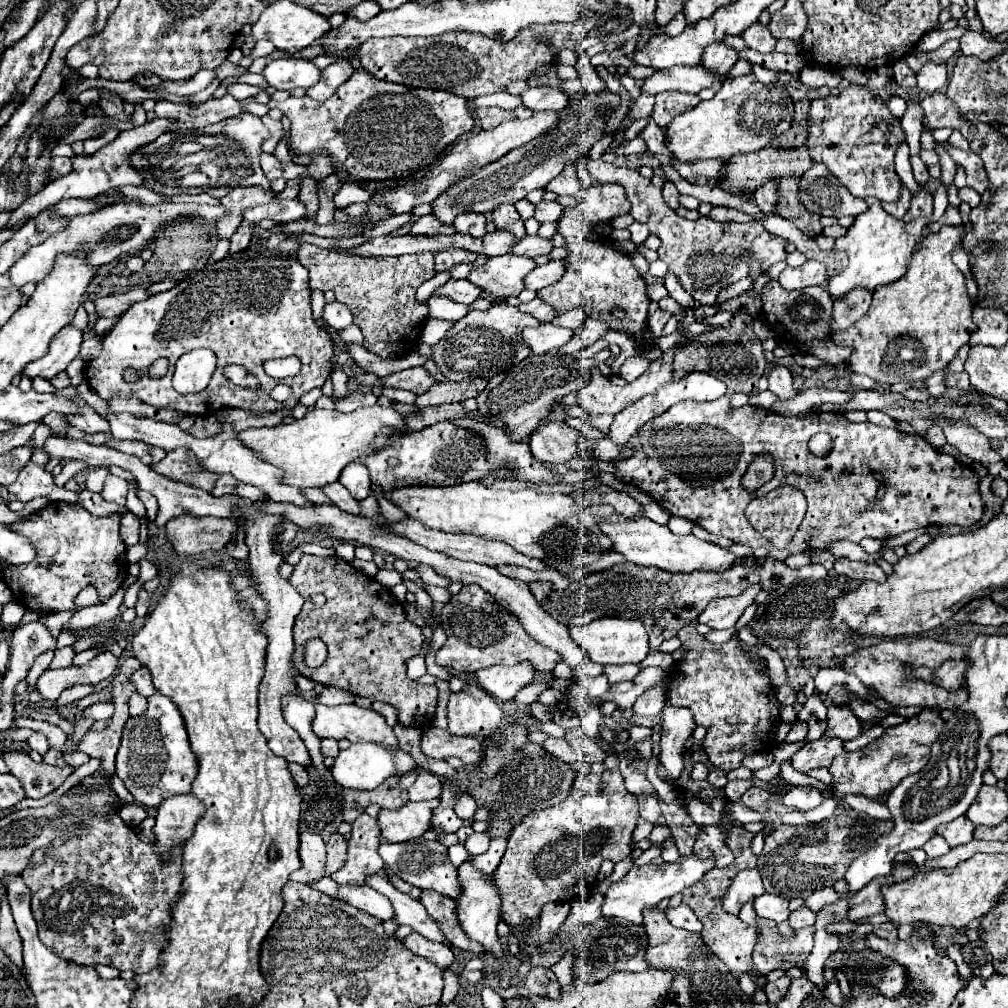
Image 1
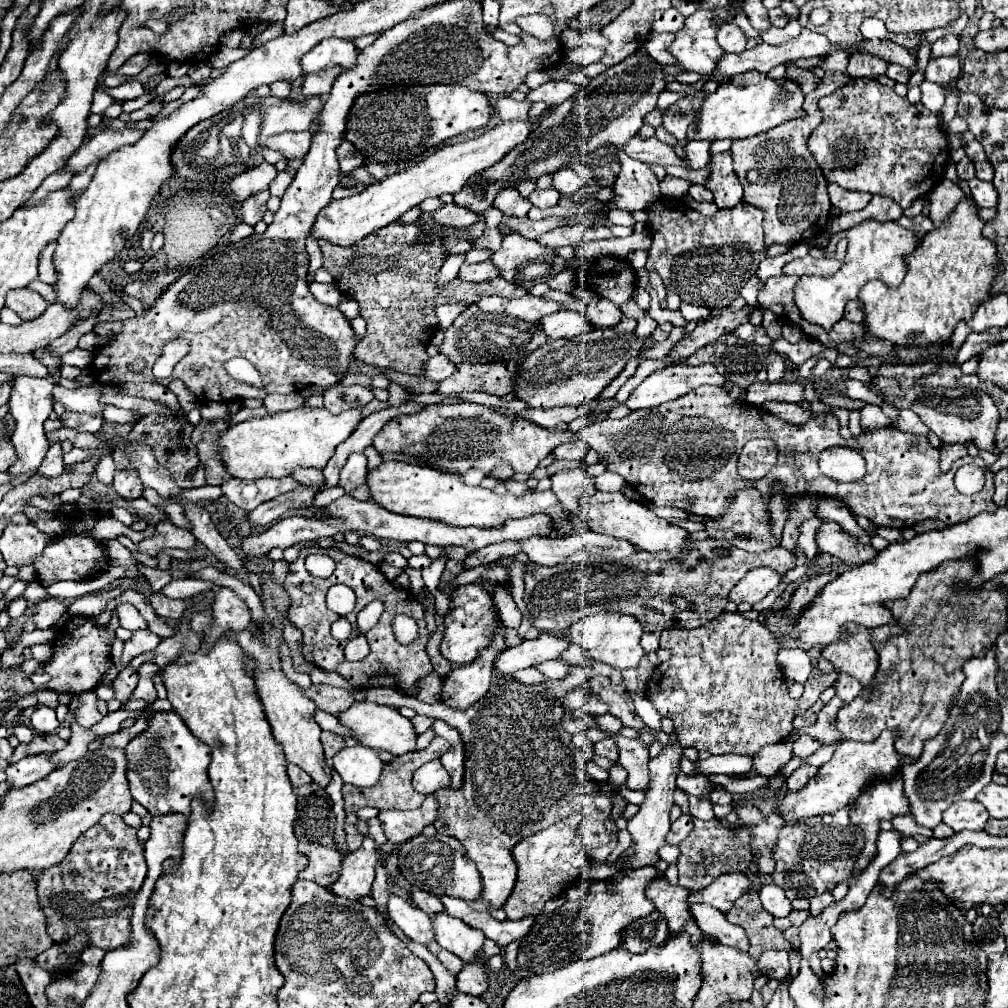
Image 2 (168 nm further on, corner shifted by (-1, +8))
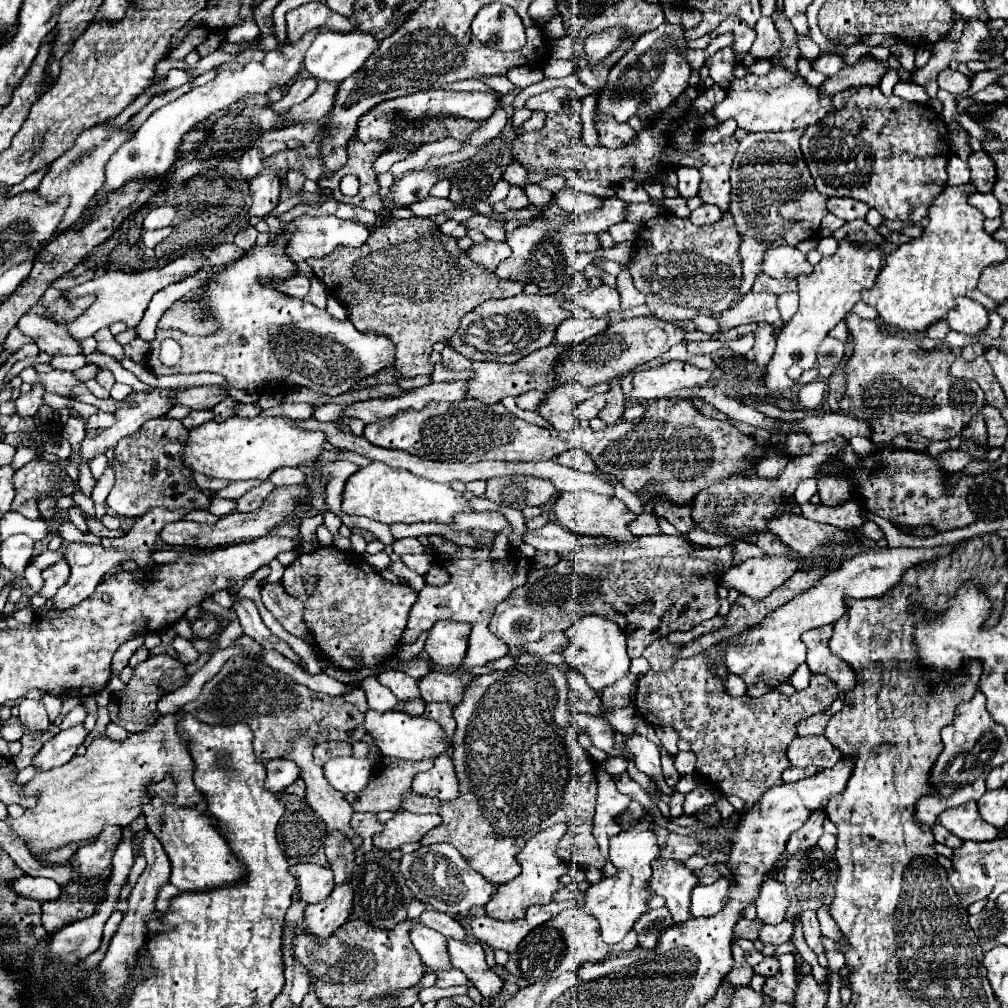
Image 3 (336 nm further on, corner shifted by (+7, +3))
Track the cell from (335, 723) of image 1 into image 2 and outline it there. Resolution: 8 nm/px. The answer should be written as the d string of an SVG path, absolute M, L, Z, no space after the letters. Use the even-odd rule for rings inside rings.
M354 702L348 710L340 712L338 722L346 728L352 730L352 738L364 746L370 748L378 748L378 750L386 750L394 756L402 756L406 752L412 752L416 746L416 732L414 726L408 718L400 716L398 710L390 708L390 706L380 706L380 704L372 704L372 702Z

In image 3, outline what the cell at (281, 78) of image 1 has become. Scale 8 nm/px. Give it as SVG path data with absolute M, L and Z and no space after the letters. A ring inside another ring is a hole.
M352 31L352 33L318 33L318 37L314 39L314 43L310 45L306 57L304 57L304 65L308 69L308 73L316 79L326 79L326 81L344 81L346 77L350 77L352 73L356 73L364 61L376 51L376 37L372 37L370 33L362 33L362 31Z

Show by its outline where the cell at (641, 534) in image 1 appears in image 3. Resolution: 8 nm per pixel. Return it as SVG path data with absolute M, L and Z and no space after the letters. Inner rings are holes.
M578 491L578 493L560 493L554 501L554 513L560 525L576 533L584 535L606 535L616 537L616 541L634 541L634 535L628 529L628 523L636 519L636 515L626 509L626 505L616 497L596 495L592 491Z

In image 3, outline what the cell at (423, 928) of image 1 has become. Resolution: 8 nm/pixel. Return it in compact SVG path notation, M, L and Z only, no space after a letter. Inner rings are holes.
M448 939L448 951L452 965L470 979L470 983L482 993L482 997L496 997L502 991L504 981L486 965L484 949L474 939Z

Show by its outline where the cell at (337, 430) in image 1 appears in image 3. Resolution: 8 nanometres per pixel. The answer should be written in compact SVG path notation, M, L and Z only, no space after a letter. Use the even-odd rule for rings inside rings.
M230 417L222 423L208 421L190 429L188 441L184 443L180 455L186 467L190 467L192 471L200 471L208 477L228 481L264 481L270 477L272 471L280 467L300 467L318 461L324 441L324 433L304 431L286 417Z

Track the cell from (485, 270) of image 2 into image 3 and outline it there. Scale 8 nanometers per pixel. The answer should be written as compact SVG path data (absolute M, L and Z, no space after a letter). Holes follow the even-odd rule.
M486 239L486 241L472 245L468 249L468 257L474 263L484 265L490 271L494 271L498 267L498 263L504 261L508 255L510 255L510 245L508 243L496 243L492 239Z

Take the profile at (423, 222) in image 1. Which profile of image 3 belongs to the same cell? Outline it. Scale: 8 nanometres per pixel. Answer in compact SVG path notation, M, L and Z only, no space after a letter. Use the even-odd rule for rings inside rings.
M474 215L466 221L468 229L478 229L482 231L488 239L494 239L494 241L506 241L506 231L504 231L504 223L500 221L494 221L490 217L484 217L484 215Z

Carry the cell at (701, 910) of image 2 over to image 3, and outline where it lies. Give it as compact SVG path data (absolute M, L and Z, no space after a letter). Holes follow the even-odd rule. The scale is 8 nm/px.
M738 943L732 945L732 955L734 955L734 959L736 959L736 965L734 965L732 971L728 973L728 977L724 977L722 983L724 983L724 985L732 985L732 987L746 987L746 985L750 985L750 979L752 979L754 971L752 971L752 967L746 963L744 951L740 949Z

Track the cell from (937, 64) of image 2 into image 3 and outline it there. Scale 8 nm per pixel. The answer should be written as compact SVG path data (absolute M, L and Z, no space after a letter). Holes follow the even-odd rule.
M944 69L940 75L938 75L938 87L940 89L946 89L954 95L960 95L964 91L968 91L972 85L972 79L960 71L952 71L952 69Z

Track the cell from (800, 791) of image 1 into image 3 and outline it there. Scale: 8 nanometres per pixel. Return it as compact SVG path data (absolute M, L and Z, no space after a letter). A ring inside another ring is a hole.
M788 767L788 769L782 773L782 779L784 779L786 783L790 783L790 781L798 781L798 779L804 779L804 777L810 777L810 775L816 775L816 773L818 773L818 769L812 769L812 767L808 767L808 769Z

